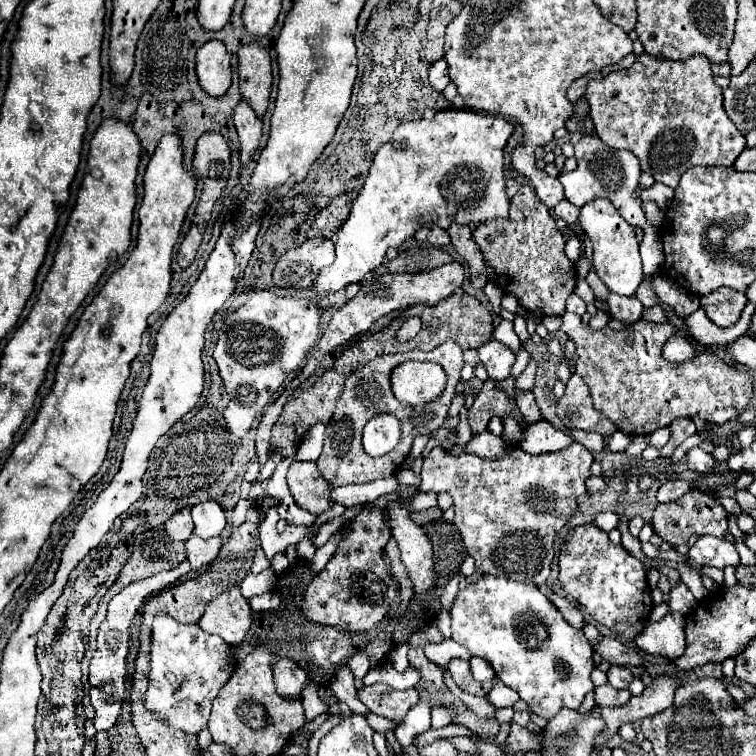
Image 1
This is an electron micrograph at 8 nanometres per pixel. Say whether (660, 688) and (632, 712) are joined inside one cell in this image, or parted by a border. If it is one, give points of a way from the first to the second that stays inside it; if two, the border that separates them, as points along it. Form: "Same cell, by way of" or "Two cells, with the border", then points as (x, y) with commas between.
Same cell, by way of (641, 713)

